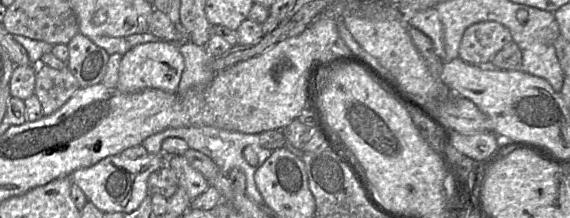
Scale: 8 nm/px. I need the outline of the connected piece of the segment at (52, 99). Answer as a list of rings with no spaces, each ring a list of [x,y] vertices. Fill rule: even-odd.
[[[46,65],[36,68],[34,94],[39,99],[44,116],[62,107],[80,88],[68,67],[56,70]]]

